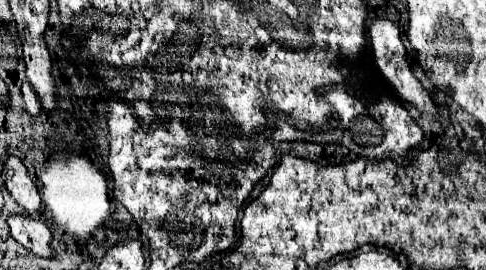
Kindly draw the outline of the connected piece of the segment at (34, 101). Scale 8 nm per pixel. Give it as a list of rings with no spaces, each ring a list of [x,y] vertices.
[[[29,82],[23,84],[21,96],[23,96],[23,102],[25,102],[27,114],[31,114],[31,116],[41,114],[41,102],[39,102],[39,98],[37,98],[37,94],[35,94],[35,90],[33,90],[33,86]]]

